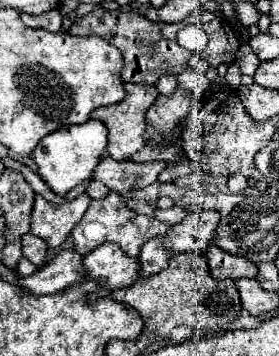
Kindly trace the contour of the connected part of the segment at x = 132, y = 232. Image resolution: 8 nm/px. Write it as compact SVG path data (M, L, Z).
M109 193L103 199L91 201L83 219L79 221L79 225L71 233L73 235L73 249L81 255L87 255L93 249L97 249L99 245L111 241L111 243L117 243L123 249L123 253L127 253L129 257L137 257L143 243L147 243L153 237L163 237L169 227L171 227L169 223L163 223L155 217L139 215L139 213L131 211L129 207L125 207L125 201L119 197L119 193Z

